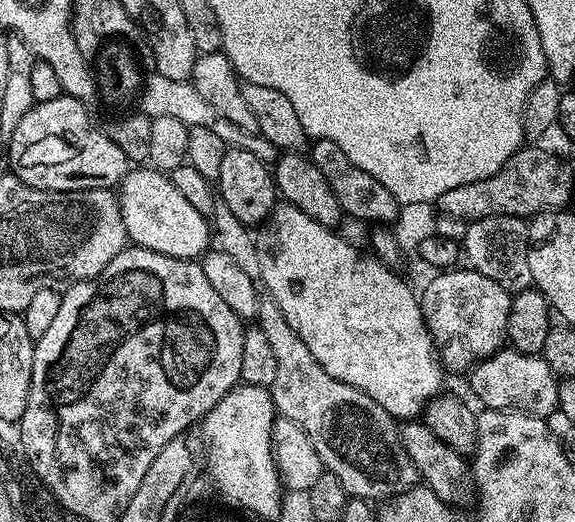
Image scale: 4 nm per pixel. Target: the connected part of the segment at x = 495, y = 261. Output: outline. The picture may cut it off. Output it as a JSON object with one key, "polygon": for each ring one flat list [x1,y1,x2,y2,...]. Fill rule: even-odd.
{"polygon":[[494,215,486,219,468,222,468,230,462,242,462,253,467,264,476,272,494,279,503,289,519,291,532,285,530,259,528,258,529,222,522,217]]}

